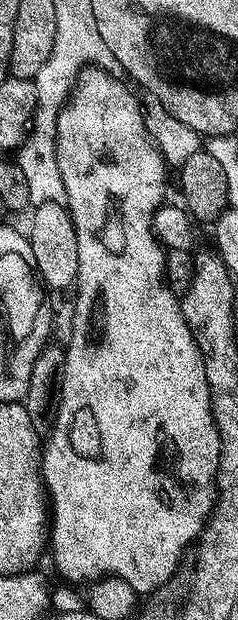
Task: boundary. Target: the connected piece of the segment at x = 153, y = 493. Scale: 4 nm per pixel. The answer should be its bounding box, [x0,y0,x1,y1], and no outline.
[41,67,221,595]

